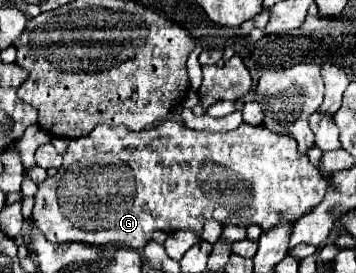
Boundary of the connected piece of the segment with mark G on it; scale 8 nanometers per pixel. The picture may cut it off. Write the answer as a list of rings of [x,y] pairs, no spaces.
[[[162,121],[142,131],[96,125],[86,137],[72,139],[58,173],[38,183],[32,217],[44,237],[54,243],[114,243],[140,251],[154,231],[188,229],[200,237],[204,223],[210,219],[224,225],[258,225],[268,231],[282,221],[300,219],[322,201],[326,189],[324,175],[310,163],[306,153],[298,151],[296,141],[288,135],[272,133],[262,125],[242,123],[236,131],[220,133],[190,129],[176,121]]]

